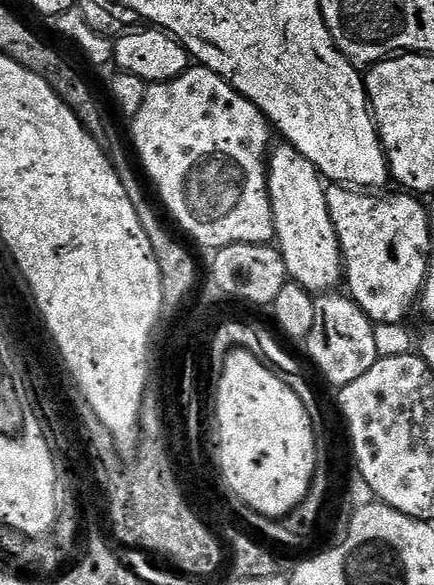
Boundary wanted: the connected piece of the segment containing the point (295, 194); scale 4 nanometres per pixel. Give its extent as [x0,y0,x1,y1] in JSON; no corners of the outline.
[267,142,344,294]

